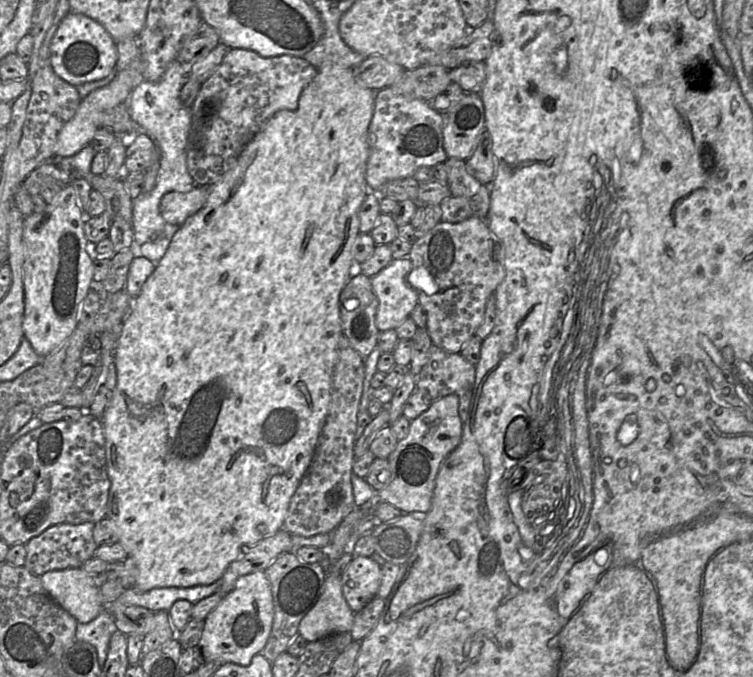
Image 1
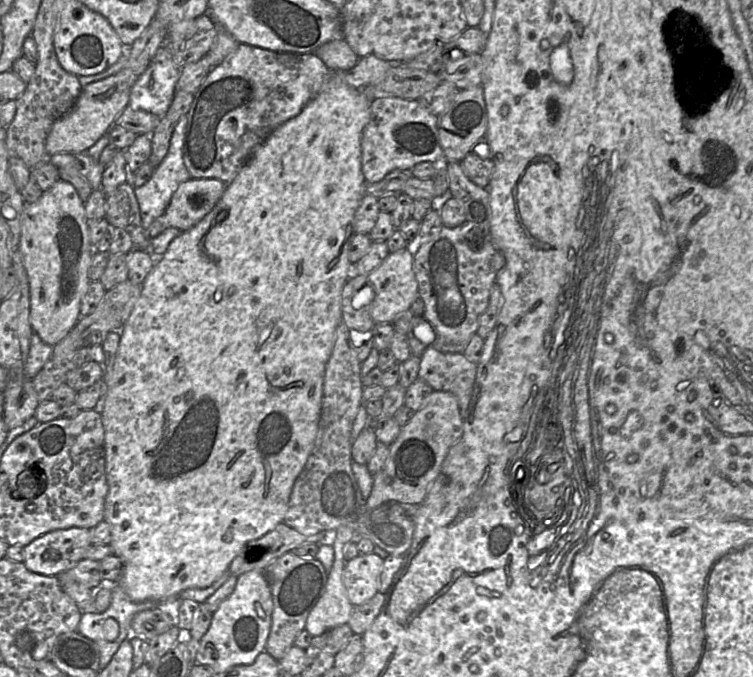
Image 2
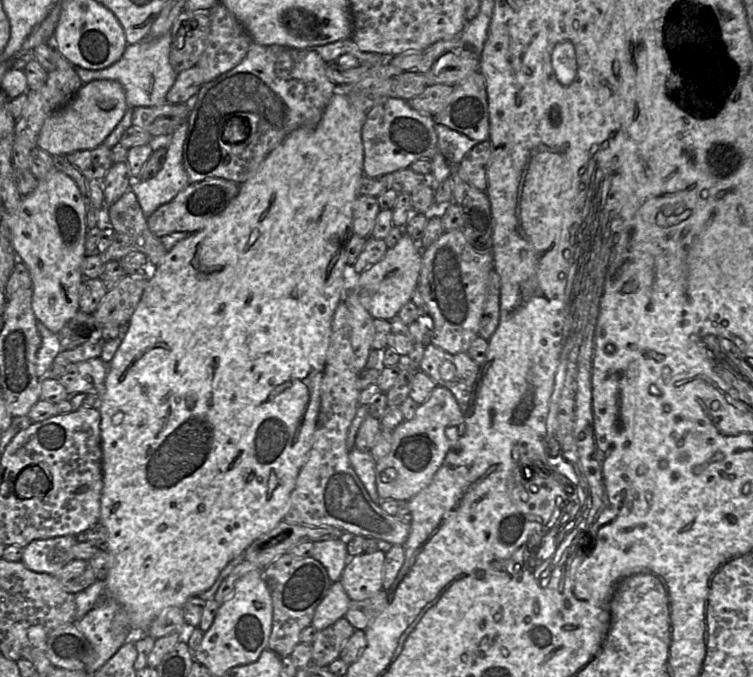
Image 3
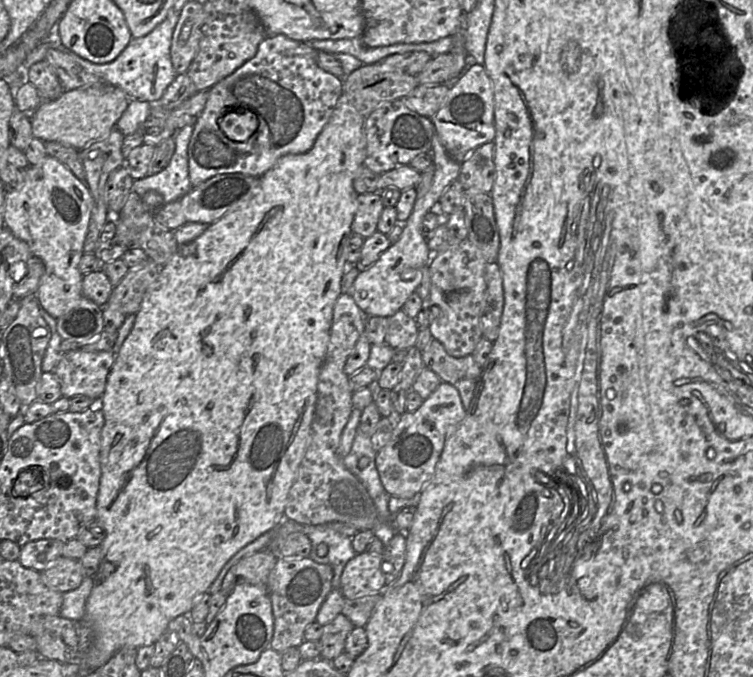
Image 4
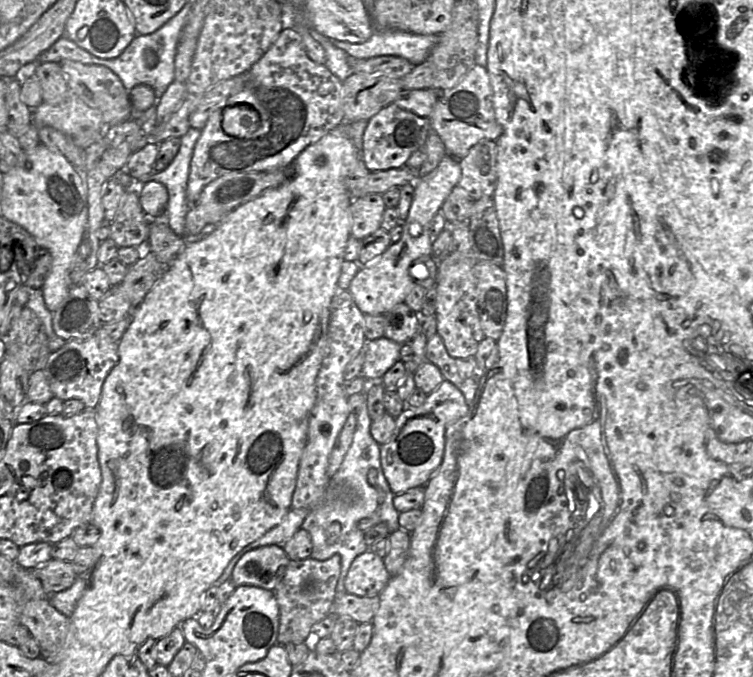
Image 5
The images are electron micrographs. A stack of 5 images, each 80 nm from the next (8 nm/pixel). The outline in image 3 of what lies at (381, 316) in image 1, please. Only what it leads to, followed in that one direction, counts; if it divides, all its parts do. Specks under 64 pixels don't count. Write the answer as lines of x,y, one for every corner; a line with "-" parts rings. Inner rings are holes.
404,232
397,244
388,248
384,257
364,270
353,283
360,303
374,319
392,320
408,303
418,287
421,271
422,248

